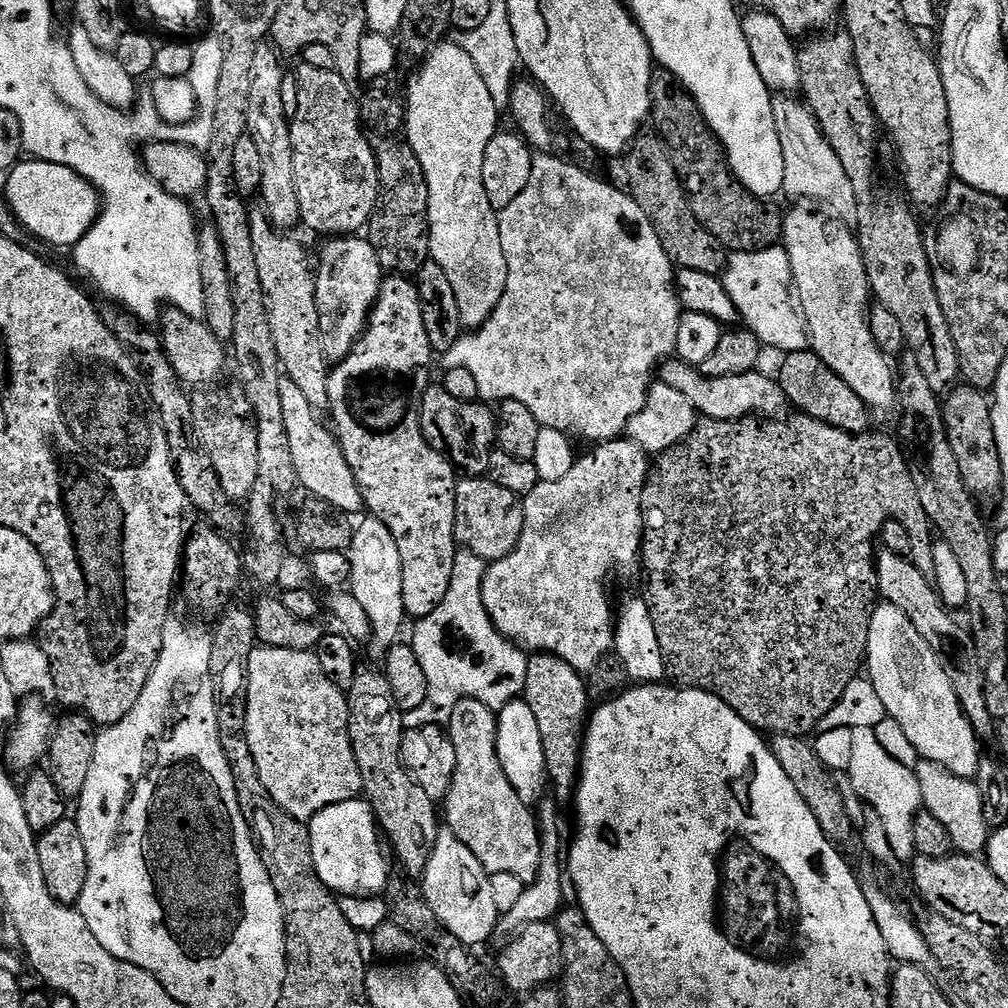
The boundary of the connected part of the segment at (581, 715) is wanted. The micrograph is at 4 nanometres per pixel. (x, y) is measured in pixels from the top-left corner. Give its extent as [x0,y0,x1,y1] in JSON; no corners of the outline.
[522,655,590,805]

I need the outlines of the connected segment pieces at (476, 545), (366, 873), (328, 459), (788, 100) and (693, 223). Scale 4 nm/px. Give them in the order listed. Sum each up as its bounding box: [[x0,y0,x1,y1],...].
[[456,478,524,562],[307,798,389,896],[280,379,365,514],[772,94,856,218],[606,135,726,276]]

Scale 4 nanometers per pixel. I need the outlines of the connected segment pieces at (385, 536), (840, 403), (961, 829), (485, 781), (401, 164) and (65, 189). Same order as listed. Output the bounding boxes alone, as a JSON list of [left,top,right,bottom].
[[346,518,406,658],[778,352,869,432],[915,759,990,856],[442,700,542,886],[366,139,431,277],[3,158,102,249]]

